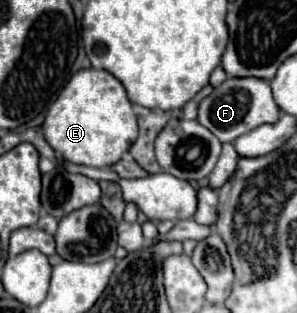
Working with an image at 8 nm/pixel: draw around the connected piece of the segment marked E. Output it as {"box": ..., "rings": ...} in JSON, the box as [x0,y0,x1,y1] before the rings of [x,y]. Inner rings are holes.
{"box":[42,70,138,168],"rings":[[[78,70],[52,102],[42,124],[46,142],[68,162],[104,168],[116,164],[138,138],[138,118],[122,82],[106,70]]]}

